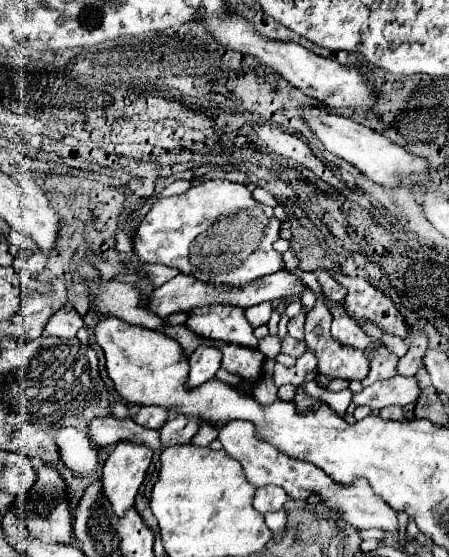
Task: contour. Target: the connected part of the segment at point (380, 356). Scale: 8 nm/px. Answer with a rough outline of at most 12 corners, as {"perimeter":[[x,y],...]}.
{"perimeter":[[384,345],[364,349],[370,373],[364,387],[396,377],[398,357]]}

